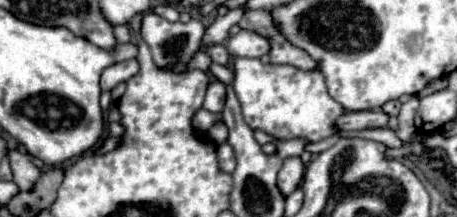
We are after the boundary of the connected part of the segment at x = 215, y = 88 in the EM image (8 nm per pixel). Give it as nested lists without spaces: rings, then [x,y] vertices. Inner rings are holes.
[[[216,80],[216,82],[212,82],[208,86],[208,92],[206,92],[202,108],[206,108],[208,112],[222,112],[224,102],[226,102],[226,86]]]

